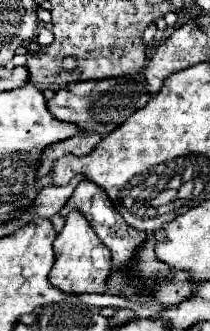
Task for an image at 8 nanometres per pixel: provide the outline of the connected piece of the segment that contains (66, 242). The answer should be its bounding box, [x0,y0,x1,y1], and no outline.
[48,212,112,294]

